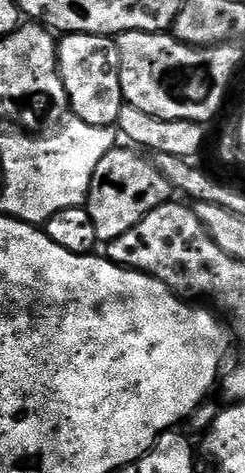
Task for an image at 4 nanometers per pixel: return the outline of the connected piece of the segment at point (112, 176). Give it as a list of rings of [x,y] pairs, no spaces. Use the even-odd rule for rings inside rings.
[[[116,145],[109,153],[105,153],[105,157],[101,157],[97,164],[97,173],[93,173],[85,206],[89,217],[93,217],[99,243],[105,245],[121,237],[121,233],[125,233],[133,225],[137,225],[137,221],[141,221],[145,213],[168,202],[172,195],[170,181],[159,172],[158,167],[146,154],[127,145]]]

